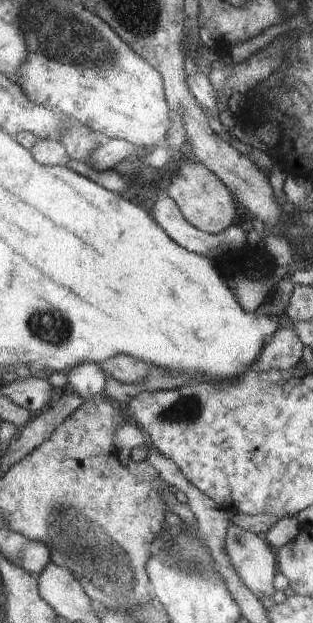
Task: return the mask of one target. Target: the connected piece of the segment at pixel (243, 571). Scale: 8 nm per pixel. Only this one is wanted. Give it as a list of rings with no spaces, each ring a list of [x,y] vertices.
[[[230,524],[224,547],[236,575],[242,579],[248,591],[260,603],[262,598],[272,599],[276,591],[272,584],[272,579],[277,573],[276,555],[270,549],[267,539]]]

